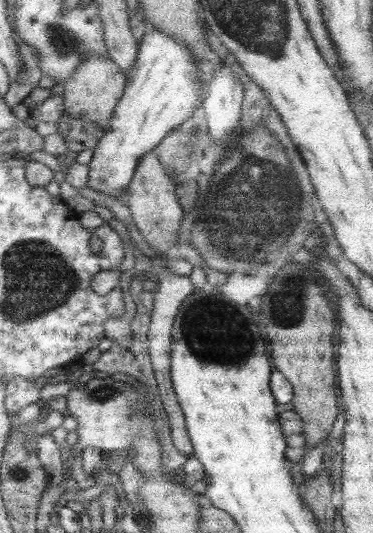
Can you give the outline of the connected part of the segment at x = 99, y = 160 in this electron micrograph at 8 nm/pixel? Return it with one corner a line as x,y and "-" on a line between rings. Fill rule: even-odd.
147,24
145,35
139,42
137,59
135,66
130,68
131,72
127,75
127,83
121,99
115,106
115,111
109,119
109,129
103,132
99,143
94,149
92,159
88,165
87,187
105,195
119,194
121,190
128,188
133,179
135,168
139,160
145,157
147,152
156,149
157,144
167,136
169,131
180,126
184,122
190,122
193,113
200,107
203,99
204,85
199,82
197,58
193,52
175,36
163,34
155,26

